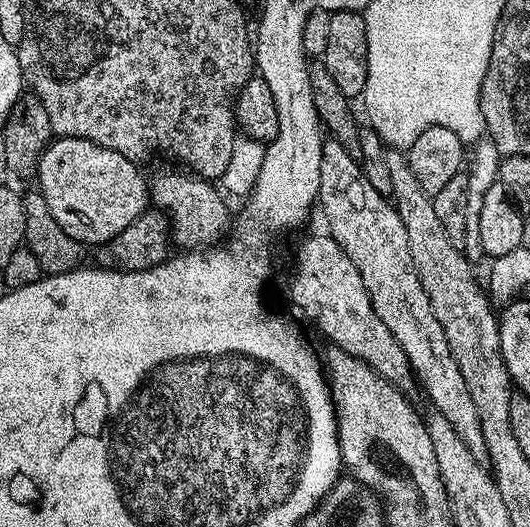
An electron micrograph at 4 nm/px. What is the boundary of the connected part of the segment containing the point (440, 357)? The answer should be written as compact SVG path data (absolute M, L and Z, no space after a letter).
M327 137L322 144L320 156L320 188L317 205L322 206L322 214L326 217L325 229L331 238L348 252L348 260L356 264L356 272L360 272L360 280L364 280L364 288L368 288L368 296L372 300L372 308L376 308L376 316L384 320L388 332L396 336L400 348L404 348L404 356L408 356L414 377L426 389L433 409L452 424L456 436L468 444L468 452L476 456L480 463L487 461L484 432L480 432L480 416L476 412L476 404L472 404L472 395L468 393L468 384L464 384L464 376L460 373L460 364L456 364L456 356L452 356L452 348L448 348L448 336L444 328L440 328L440 320L436 320L436 312L432 312L430 297L420 284L420 276L416 264L412 260L412 252L408 249L408 231L404 228L404 220L400 220L398 207L387 195L376 192L372 184L368 184L368 176L364 176L359 159L332 137Z

